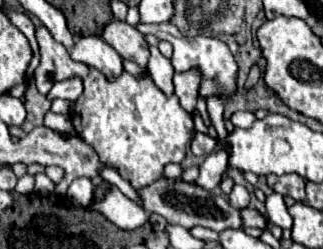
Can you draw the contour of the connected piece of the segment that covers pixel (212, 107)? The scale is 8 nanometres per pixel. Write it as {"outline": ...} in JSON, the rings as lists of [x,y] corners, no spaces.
{"outline":[[[217,95],[208,97],[207,110],[210,116],[211,123],[217,131],[218,138],[220,140],[224,140],[228,134],[223,120],[224,100]]]}

